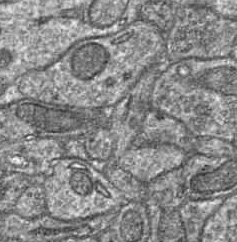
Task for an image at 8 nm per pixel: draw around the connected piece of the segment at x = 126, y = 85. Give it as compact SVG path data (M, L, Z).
M138 18L115 34L76 42L57 61L43 69L26 72L16 83L20 92L29 99L110 110L147 68L163 60L166 60L166 35L154 23Z

